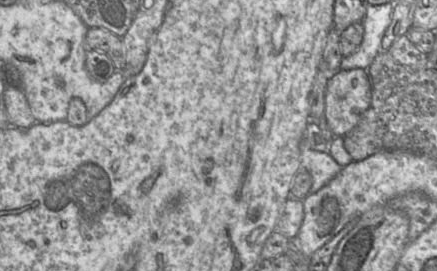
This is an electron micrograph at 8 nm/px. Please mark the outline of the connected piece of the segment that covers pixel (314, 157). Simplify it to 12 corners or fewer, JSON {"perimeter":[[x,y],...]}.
{"perimeter":[[300,142],[301,169],[312,177],[309,194],[332,180],[342,167],[327,151]]}

